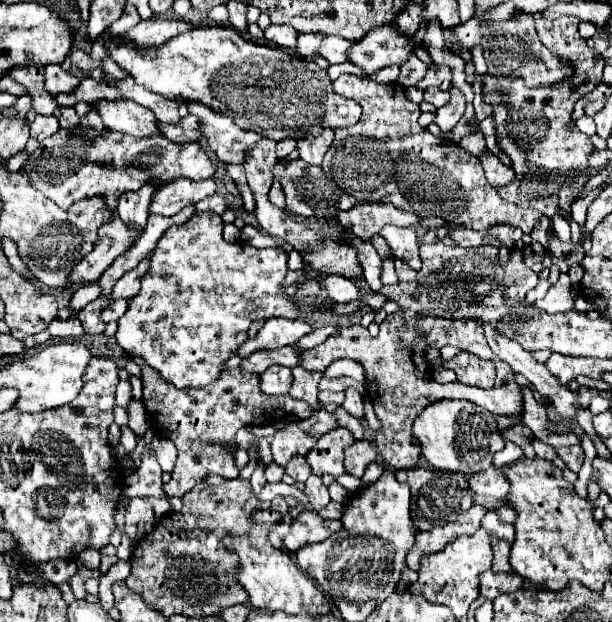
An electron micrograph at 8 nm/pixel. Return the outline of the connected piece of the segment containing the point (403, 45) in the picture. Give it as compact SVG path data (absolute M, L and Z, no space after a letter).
M380 26L354 42L346 56L348 62L358 66L362 72L374 74L386 66L402 64L406 54L410 54L416 46L424 46L424 42L416 42L414 36L398 34L394 26Z

